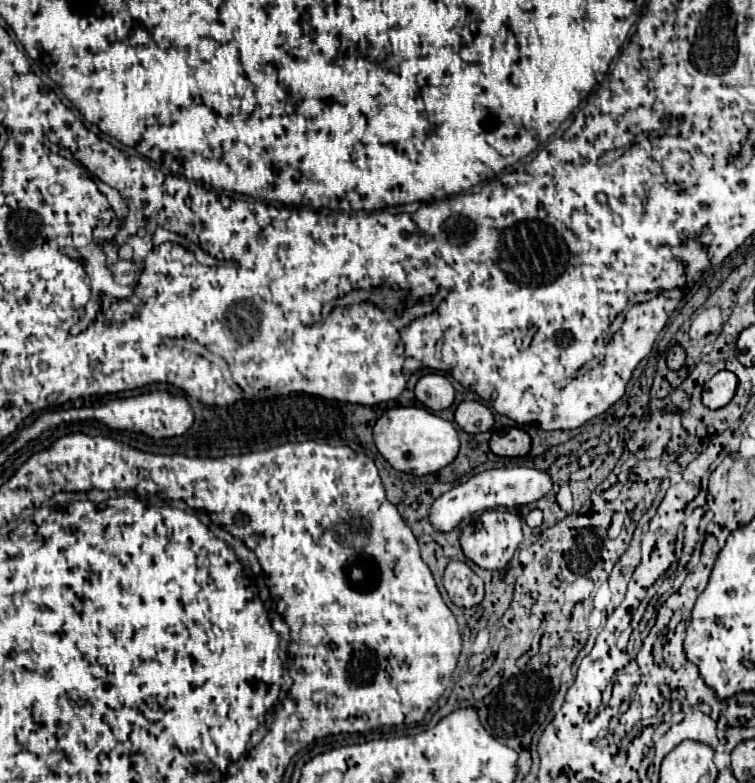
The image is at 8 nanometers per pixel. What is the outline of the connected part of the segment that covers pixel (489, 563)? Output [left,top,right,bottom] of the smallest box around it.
[459,510,523,570]

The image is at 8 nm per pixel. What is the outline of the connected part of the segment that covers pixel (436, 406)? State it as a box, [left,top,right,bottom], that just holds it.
[415,374,455,412]

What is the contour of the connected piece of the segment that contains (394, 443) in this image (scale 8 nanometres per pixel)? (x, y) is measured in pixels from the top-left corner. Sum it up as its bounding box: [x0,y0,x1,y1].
[373,406,459,476]

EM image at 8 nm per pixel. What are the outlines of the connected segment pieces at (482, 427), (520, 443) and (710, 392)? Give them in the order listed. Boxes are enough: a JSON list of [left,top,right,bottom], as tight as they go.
[[455,402,493,434],[489,428,531,456],[703,370,737,410]]

